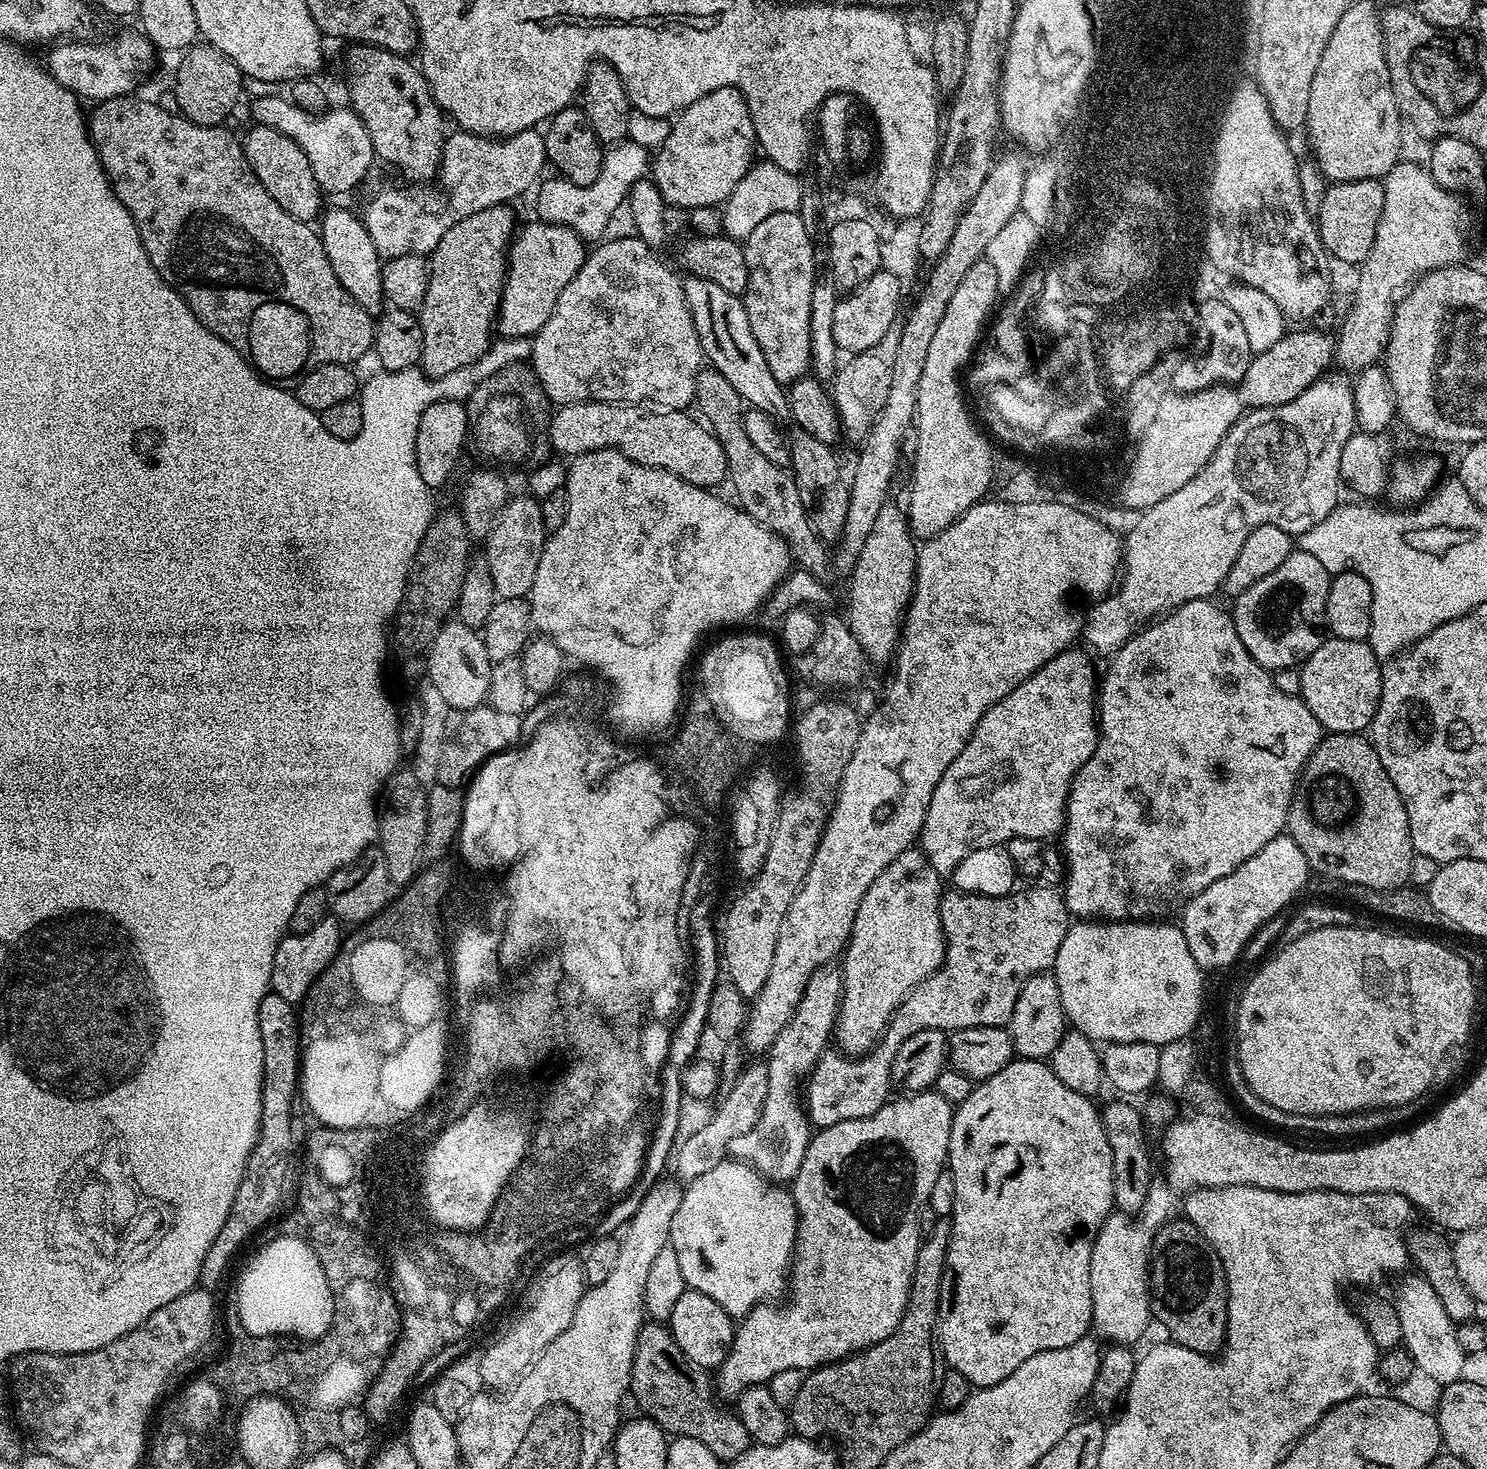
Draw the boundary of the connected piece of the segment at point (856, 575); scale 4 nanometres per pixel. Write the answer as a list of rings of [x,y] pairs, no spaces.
[[[889,502],[884,505],[882,510],[878,510],[878,519],[874,521],[874,526],[870,530],[870,535],[866,538],[865,544],[862,546],[862,554],[858,554],[858,562],[854,566],[854,570],[850,574],[852,580],[848,584],[848,616],[846,615],[846,623],[849,631],[852,632],[854,638],[861,644],[861,649],[864,651],[865,656],[871,663],[884,664],[893,659],[894,653],[898,647],[898,641],[902,631],[902,621],[905,612],[908,610],[908,604],[912,601],[912,590],[916,586],[916,553],[918,551],[917,541],[912,535],[912,529],[908,523],[908,518],[903,507],[900,508],[895,502]]]

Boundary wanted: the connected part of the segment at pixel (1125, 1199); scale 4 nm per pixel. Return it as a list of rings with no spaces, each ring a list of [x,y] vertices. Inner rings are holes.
[[[1116,1098],[1108,1105],[1103,1105],[1100,1121],[1106,1130],[1106,1142],[1112,1147],[1112,1177],[1114,1178],[1115,1211],[1135,1214],[1142,1210],[1150,1194],[1154,1177],[1152,1177],[1152,1156],[1148,1153],[1148,1140],[1144,1137],[1145,1119],[1142,1112],[1135,1108],[1128,1098]]]

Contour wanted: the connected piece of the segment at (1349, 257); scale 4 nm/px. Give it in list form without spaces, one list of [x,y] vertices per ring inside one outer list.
[[[1355,180],[1333,183],[1325,191],[1318,213],[1318,231],[1324,243],[1324,251],[1333,261],[1359,266],[1370,254],[1374,238],[1378,234],[1378,222],[1382,218],[1384,186],[1380,180]]]

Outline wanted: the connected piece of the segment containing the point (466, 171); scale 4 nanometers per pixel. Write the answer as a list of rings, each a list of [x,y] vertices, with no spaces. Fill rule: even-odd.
[[[535,129],[494,141],[472,132],[456,130],[456,133],[445,137],[438,178],[440,184],[448,184],[452,194],[445,196],[451,198],[456,213],[469,217],[480,210],[501,207],[526,190],[532,190],[546,165],[544,137]]]

